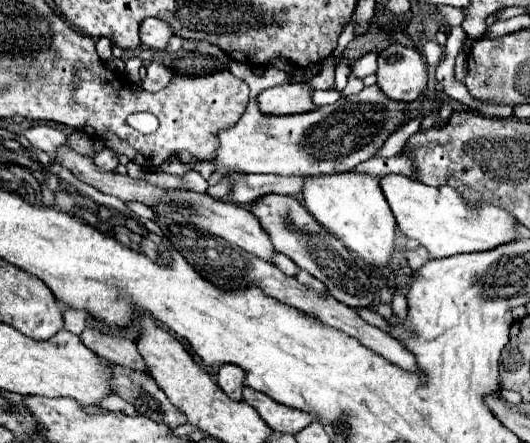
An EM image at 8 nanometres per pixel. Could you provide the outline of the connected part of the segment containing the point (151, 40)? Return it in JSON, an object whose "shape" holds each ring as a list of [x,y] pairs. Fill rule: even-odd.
{"shape":[[[147,18],[145,22],[141,22],[139,34],[145,46],[157,48],[157,50],[167,50],[169,38],[173,36],[171,26],[167,22],[161,22],[161,18]]]}

